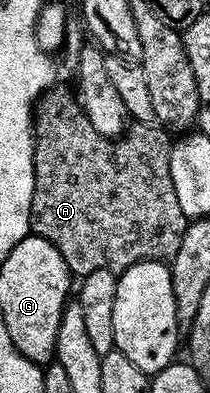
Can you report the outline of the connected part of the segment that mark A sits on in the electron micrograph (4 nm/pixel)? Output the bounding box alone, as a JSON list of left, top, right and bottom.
[31,85,188,276]

